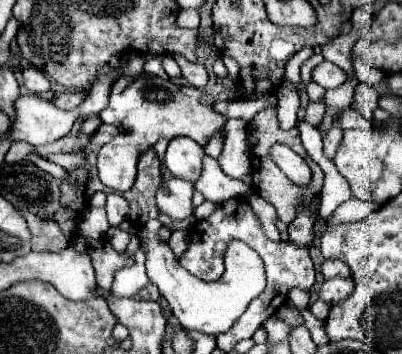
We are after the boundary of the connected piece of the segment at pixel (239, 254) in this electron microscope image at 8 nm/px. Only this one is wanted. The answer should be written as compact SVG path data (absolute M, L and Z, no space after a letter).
M149 220L141 230L141 236L147 240L143 248L147 250L145 266L149 280L159 288L161 296L169 302L177 320L187 330L197 330L209 336L229 332L235 324L235 318L239 318L235 310L247 310L251 298L259 296L261 290L265 290L265 268L261 256L245 242L231 240L225 250L225 274L215 282L201 282L199 278L189 276L189 272L185 272L179 260L173 256L171 248L157 238L159 228L159 220Z

